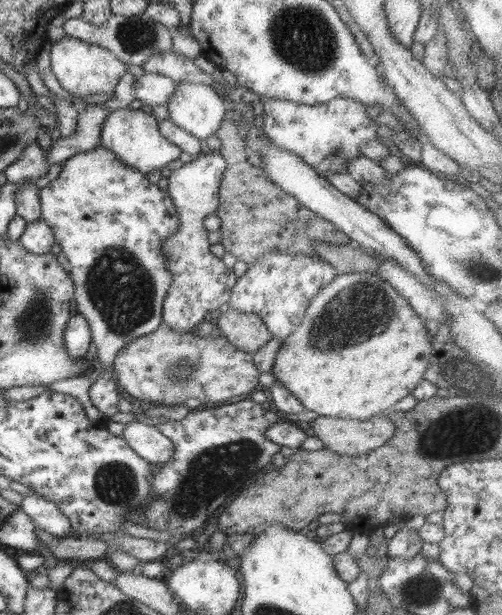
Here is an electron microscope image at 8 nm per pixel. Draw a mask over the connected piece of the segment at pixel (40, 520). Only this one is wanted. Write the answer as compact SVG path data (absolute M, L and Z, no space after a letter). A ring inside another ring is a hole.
M37 493L23 498L21 510L33 520L36 527L55 537L72 535L69 518L58 509L55 503Z

